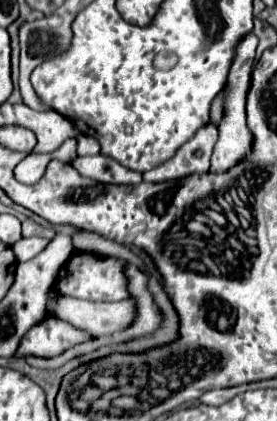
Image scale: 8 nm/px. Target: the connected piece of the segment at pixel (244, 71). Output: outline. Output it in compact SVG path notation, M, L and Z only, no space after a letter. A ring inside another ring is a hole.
M254 31L246 33L246 39L242 39L242 43L238 43L238 51L234 57L234 63L228 71L228 81L224 87L224 97L222 97L222 119L218 125L218 143L214 145L212 151L212 167L210 171L218 173L218 171L226 171L232 165L236 165L238 161L244 159L242 153L248 153L248 127L246 127L246 111L244 111L244 101L250 87L250 69L254 63L254 53L258 47L258 37L254 35Z

